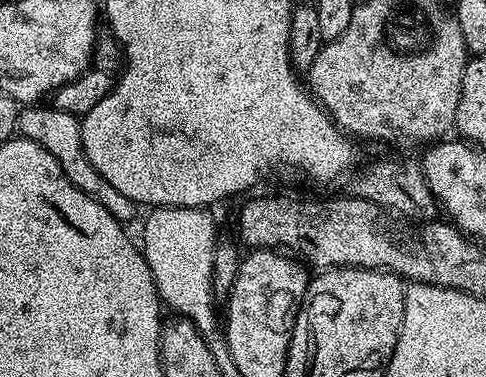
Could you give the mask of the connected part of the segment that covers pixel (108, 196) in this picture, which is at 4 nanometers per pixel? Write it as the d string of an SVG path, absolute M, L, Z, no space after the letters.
M48 108L48 110L24 109L19 113L17 128L26 139L38 140L42 148L49 150L49 154L53 154L53 158L57 158L61 170L65 170L69 182L73 182L73 186L80 188L86 196L93 197L97 203L105 206L105 210L109 210L109 214L113 214L113 218L117 218L121 222L128 222L127 220L134 218L137 205L129 198L125 198L125 194L121 194L121 190L113 187L95 169L93 162L89 162L89 158L83 149L83 125L80 117L68 112L57 112L51 108Z

